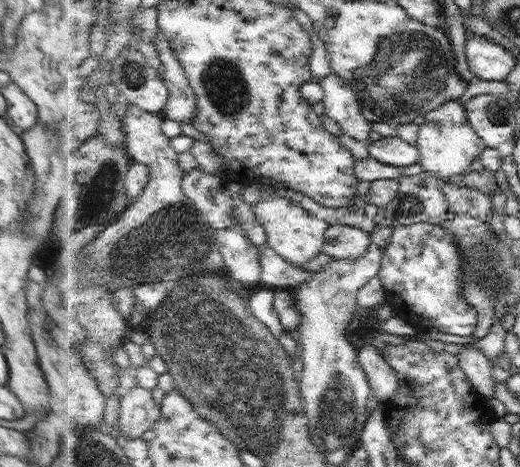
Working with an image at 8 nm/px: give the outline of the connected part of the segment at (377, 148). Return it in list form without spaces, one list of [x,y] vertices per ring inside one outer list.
[[[399,135],[374,141],[369,145],[369,151],[377,160],[393,166],[405,167],[420,163],[421,149]]]

